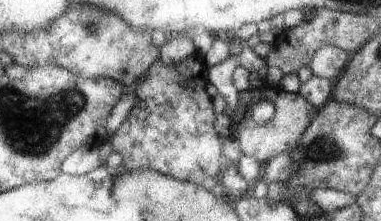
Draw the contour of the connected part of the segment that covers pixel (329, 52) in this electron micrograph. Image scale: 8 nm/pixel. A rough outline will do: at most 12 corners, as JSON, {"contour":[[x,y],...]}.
{"contour":[[321,46],[308,65],[313,76],[333,83],[350,54]]}

